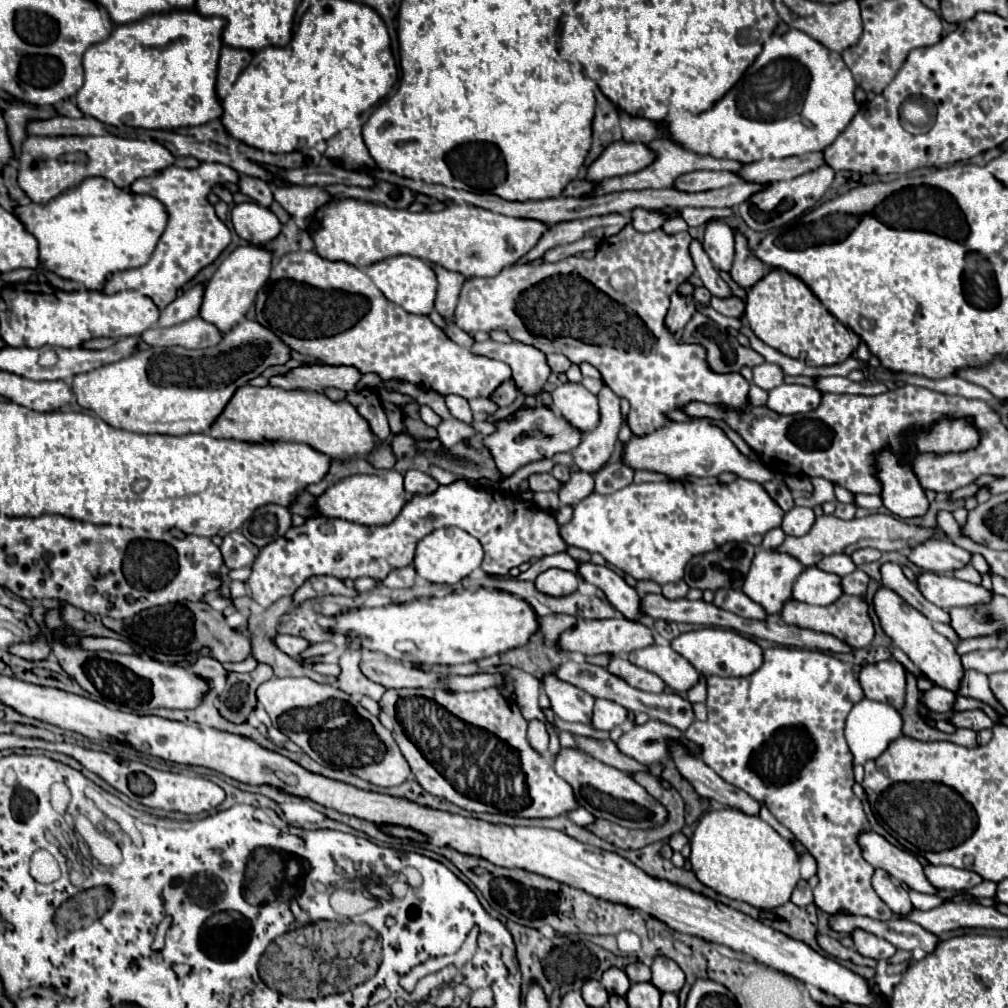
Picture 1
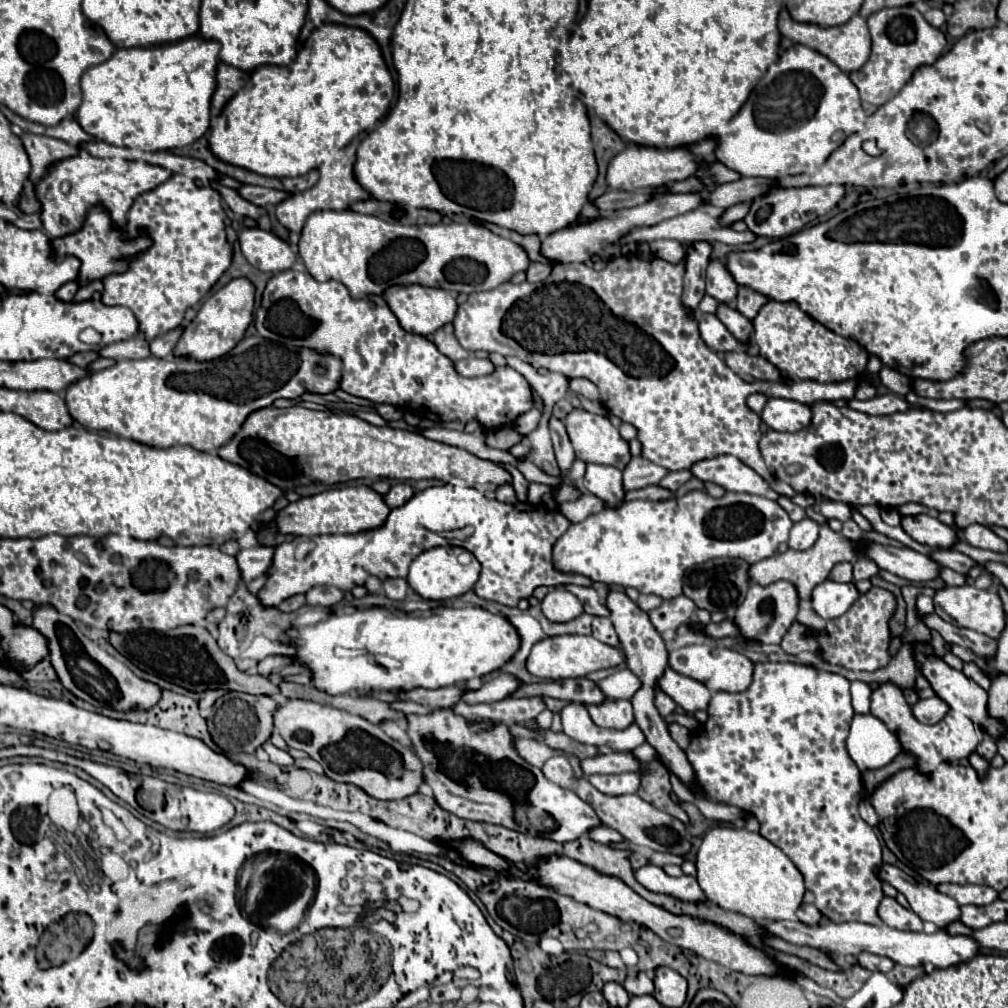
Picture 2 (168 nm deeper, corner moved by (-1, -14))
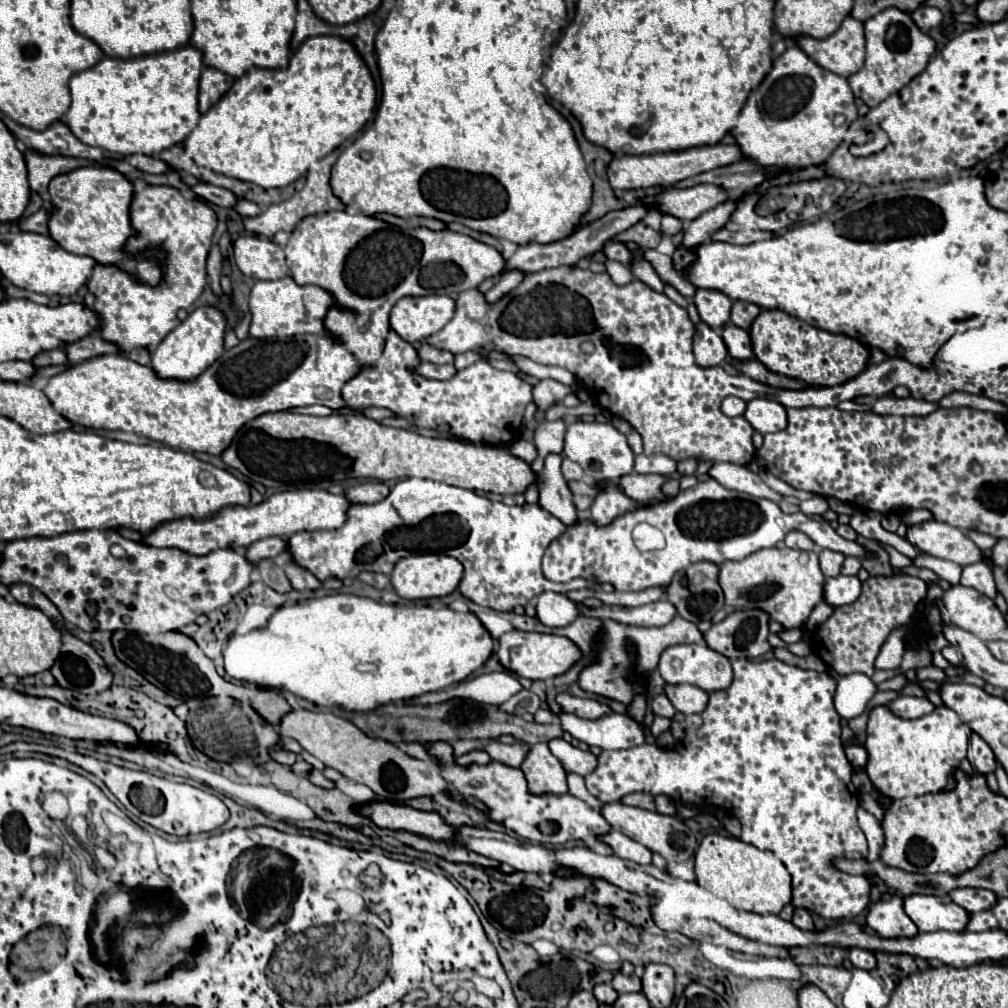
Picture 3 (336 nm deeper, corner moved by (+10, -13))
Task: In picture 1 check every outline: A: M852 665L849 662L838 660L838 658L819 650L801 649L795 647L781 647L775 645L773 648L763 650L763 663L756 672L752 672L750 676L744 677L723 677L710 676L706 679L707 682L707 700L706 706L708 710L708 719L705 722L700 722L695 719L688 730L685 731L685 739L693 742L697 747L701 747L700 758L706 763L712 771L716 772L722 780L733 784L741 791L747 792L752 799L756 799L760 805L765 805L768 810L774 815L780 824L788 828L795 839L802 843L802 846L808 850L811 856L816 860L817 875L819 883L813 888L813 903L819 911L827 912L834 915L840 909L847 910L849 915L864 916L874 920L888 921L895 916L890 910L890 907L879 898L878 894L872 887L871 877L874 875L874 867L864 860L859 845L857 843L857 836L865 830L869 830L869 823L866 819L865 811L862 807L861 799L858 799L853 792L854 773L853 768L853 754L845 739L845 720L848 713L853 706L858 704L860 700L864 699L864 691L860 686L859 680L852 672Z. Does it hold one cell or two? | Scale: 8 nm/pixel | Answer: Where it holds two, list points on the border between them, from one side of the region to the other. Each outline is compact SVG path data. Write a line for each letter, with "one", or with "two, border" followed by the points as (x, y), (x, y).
A: one

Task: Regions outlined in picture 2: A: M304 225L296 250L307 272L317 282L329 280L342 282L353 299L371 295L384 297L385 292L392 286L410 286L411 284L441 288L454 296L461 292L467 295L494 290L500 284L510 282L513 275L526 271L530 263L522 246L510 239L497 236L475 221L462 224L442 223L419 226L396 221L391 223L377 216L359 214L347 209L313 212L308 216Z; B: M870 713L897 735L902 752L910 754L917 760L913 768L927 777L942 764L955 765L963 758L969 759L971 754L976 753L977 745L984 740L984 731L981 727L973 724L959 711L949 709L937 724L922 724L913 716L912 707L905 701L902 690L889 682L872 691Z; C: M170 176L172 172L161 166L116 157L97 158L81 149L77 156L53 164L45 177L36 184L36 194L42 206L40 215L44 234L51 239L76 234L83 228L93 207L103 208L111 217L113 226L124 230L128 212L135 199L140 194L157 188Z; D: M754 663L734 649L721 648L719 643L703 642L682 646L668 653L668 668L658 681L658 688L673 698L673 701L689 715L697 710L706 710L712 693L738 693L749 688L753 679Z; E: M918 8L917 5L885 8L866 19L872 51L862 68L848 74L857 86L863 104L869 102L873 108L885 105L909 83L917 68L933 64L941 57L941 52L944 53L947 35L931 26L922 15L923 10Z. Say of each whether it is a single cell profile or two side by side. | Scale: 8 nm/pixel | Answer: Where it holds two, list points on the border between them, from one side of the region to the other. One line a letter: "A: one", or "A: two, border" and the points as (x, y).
A: one
B: one
C: one
D: two, border (668, 668), (670, 667), (678, 673), (697, 679), (712, 692)
E: one

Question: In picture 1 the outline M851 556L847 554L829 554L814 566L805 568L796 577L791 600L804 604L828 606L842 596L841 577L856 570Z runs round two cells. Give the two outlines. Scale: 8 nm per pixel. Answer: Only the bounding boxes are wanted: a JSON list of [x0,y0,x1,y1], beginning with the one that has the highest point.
[[815,554,857,577],[791,565,842,606]]

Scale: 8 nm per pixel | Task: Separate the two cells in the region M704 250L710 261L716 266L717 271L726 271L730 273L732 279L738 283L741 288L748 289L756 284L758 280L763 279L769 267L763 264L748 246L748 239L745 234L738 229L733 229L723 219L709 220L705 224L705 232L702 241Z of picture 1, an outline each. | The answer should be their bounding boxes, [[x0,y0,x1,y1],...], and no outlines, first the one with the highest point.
[[702,219,735,272],[729,229,770,289]]

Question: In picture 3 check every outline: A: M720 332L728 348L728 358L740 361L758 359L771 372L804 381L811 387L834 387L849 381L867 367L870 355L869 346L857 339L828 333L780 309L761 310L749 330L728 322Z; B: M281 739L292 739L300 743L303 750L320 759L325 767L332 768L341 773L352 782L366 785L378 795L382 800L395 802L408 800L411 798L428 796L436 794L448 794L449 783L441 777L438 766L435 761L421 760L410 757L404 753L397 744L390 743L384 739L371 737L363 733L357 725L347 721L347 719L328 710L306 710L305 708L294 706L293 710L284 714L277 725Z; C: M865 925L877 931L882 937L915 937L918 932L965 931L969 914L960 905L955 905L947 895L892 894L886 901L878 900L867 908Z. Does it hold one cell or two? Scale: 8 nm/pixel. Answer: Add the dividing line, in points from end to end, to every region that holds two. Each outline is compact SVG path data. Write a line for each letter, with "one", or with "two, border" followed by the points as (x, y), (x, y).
A: two, border (749, 330), (751, 344), (753, 357)
B: one
C: two, border (901, 896), (902, 908), (905, 914), (919, 931)

